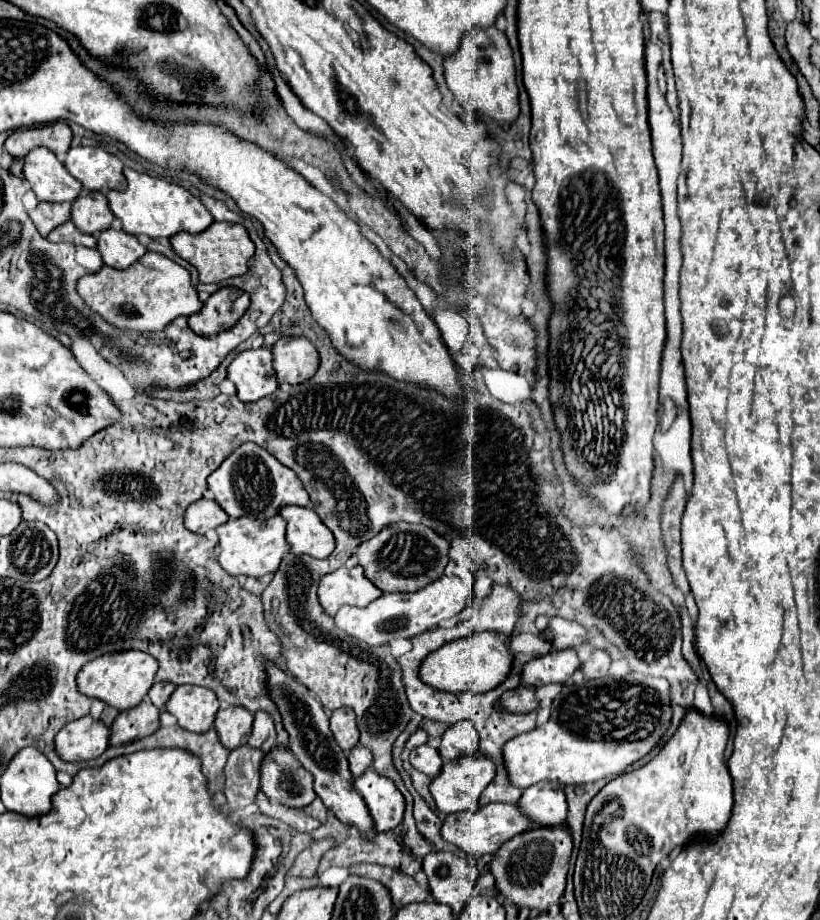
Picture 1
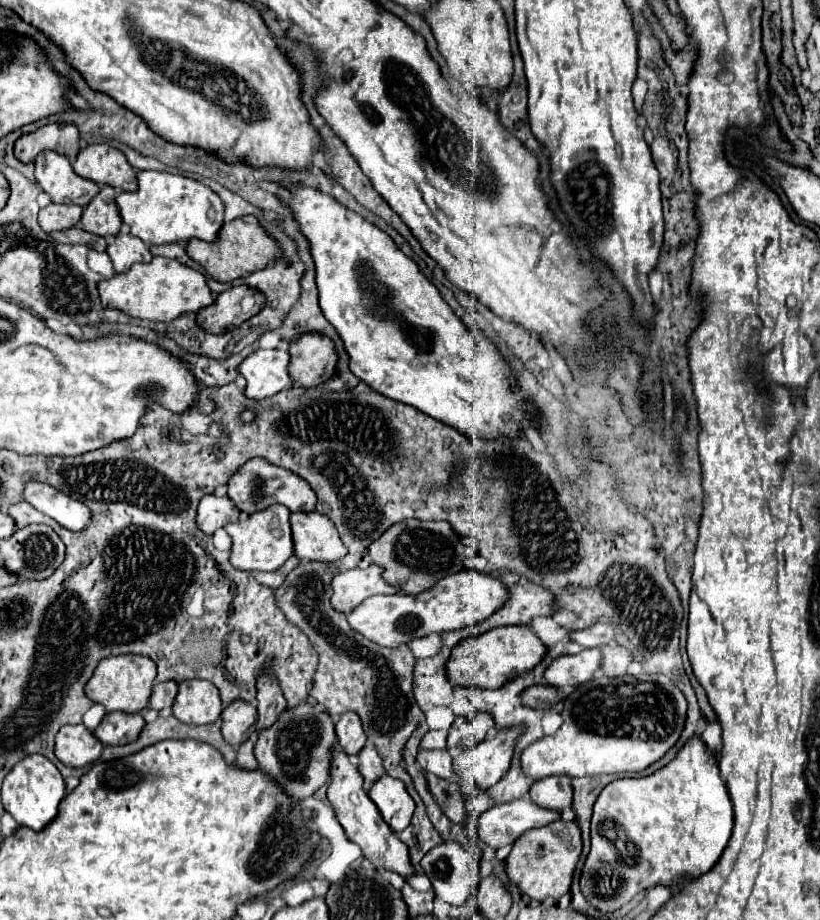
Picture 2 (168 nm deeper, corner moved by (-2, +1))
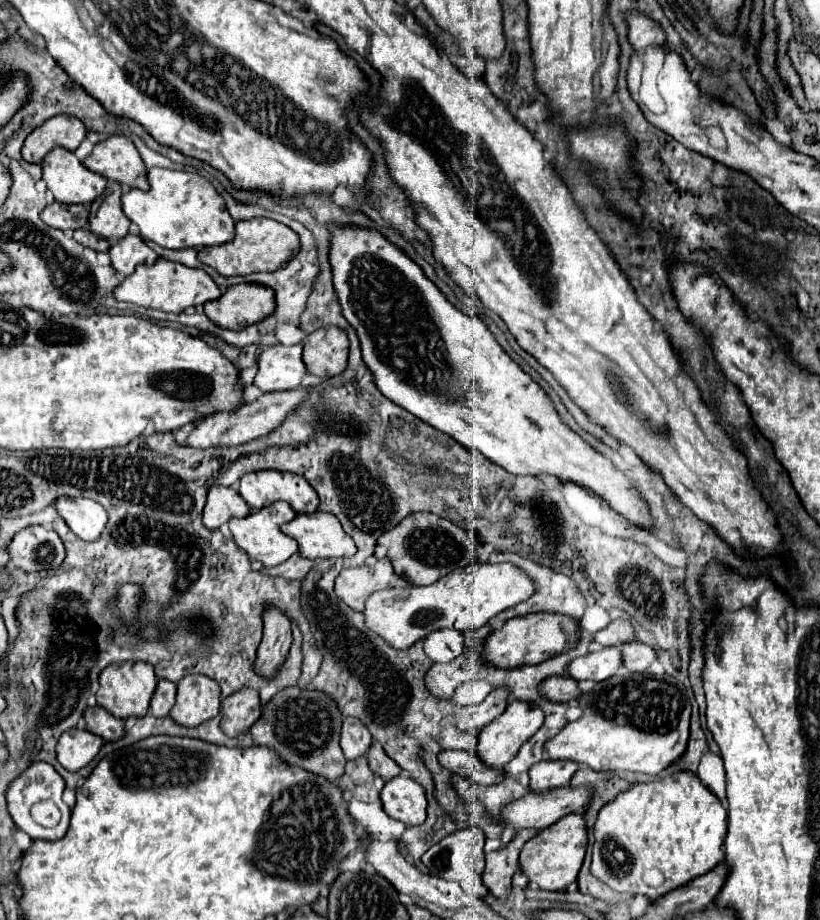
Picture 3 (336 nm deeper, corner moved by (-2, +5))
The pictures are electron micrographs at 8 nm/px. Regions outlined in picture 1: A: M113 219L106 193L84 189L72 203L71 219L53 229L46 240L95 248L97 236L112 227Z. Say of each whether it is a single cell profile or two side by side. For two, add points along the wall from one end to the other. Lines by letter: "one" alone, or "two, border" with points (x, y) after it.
A: two, border (70, 219), (78, 229), (96, 236)

